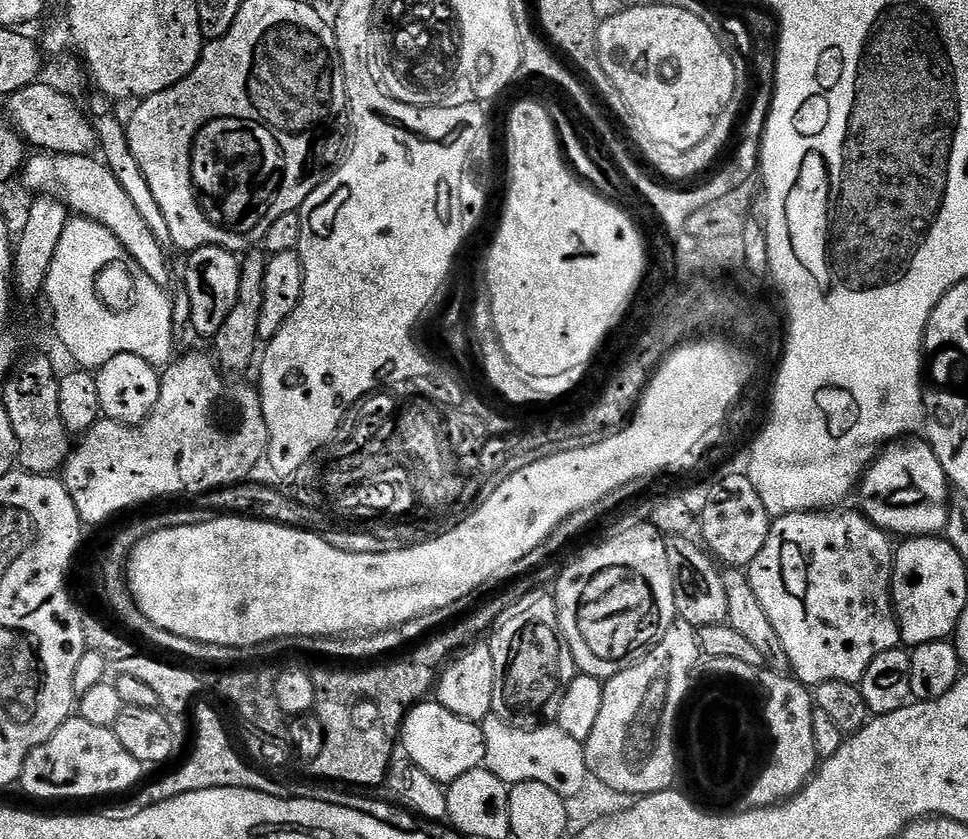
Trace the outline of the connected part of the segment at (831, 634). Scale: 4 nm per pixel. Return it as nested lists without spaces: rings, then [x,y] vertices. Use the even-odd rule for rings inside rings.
[[[813,510],[810,512],[791,512],[785,516],[777,516],[773,519],[772,529],[766,538],[766,546],[762,546],[762,551],[758,553],[758,558],[754,558],[754,562],[748,565],[746,571],[750,578],[750,586],[754,586],[754,595],[758,598],[758,602],[762,602],[762,610],[766,610],[766,615],[770,618],[770,623],[773,624],[775,632],[778,633],[778,642],[782,642],[782,650],[786,650],[786,658],[792,667],[791,675],[799,680],[805,686],[815,686],[822,682],[850,682],[851,684],[859,684],[860,679],[866,674],[866,666],[870,666],[870,662],[874,662],[874,658],[878,658],[878,654],[886,654],[886,650],[894,650],[901,647],[900,625],[896,622],[896,610],[892,607],[892,566],[894,563],[894,544],[890,539],[889,533],[881,530],[876,524],[871,524],[868,517],[861,514],[859,511],[840,513],[840,510]]]

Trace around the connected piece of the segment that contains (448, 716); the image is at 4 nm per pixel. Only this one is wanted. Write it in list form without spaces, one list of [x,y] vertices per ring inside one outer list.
[[[439,702],[428,703],[418,703],[409,710],[400,729],[399,743],[430,778],[447,786],[462,774],[483,765],[484,729],[477,721],[458,718],[458,714],[446,710]]]

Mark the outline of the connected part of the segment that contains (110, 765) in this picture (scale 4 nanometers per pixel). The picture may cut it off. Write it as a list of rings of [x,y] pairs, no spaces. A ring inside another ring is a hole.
[[[73,714],[58,726],[58,730],[54,730],[54,734],[50,734],[50,738],[46,738],[46,742],[42,742],[42,746],[34,749],[30,758],[26,758],[18,784],[24,787],[26,795],[36,800],[88,800],[91,796],[108,796],[111,792],[131,793],[145,779],[144,772],[145,765],[140,764],[134,754],[128,753],[122,742],[118,742],[113,729],[94,726],[86,722],[86,718]]]

